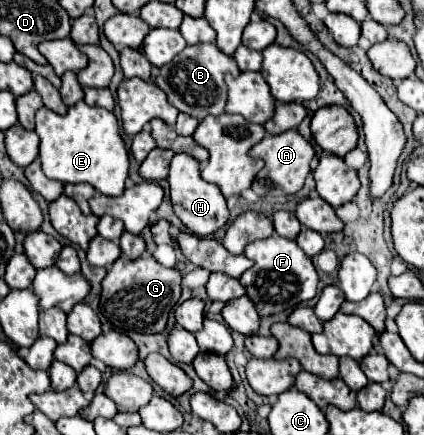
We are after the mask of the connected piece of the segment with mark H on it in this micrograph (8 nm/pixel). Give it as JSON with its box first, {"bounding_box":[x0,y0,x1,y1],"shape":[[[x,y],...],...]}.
{"bounding_box":[167,155,229,237],"shape":[[[175,155],[171,159],[167,181],[171,185],[171,205],[173,205],[175,215],[195,235],[207,237],[207,235],[215,233],[217,229],[221,229],[229,221],[229,209],[227,209],[225,197],[221,195],[221,191],[219,191],[219,187],[215,183],[207,183],[207,181],[201,179],[199,161],[195,161],[193,157]]]}

